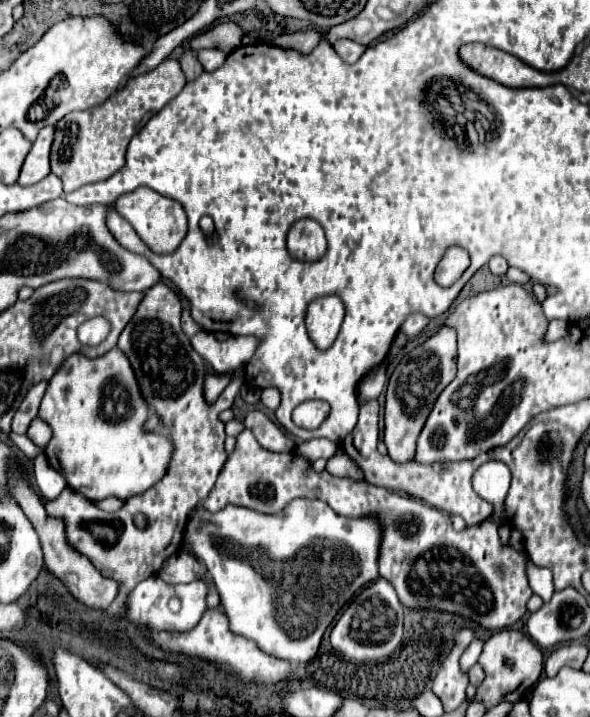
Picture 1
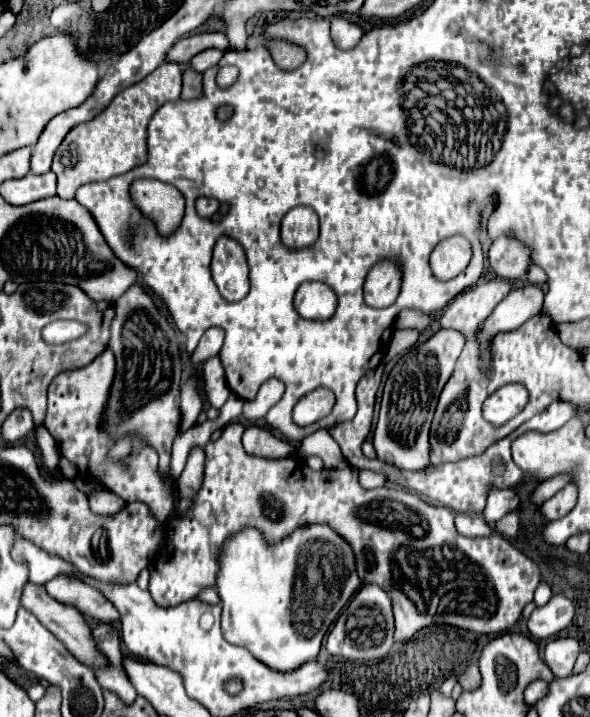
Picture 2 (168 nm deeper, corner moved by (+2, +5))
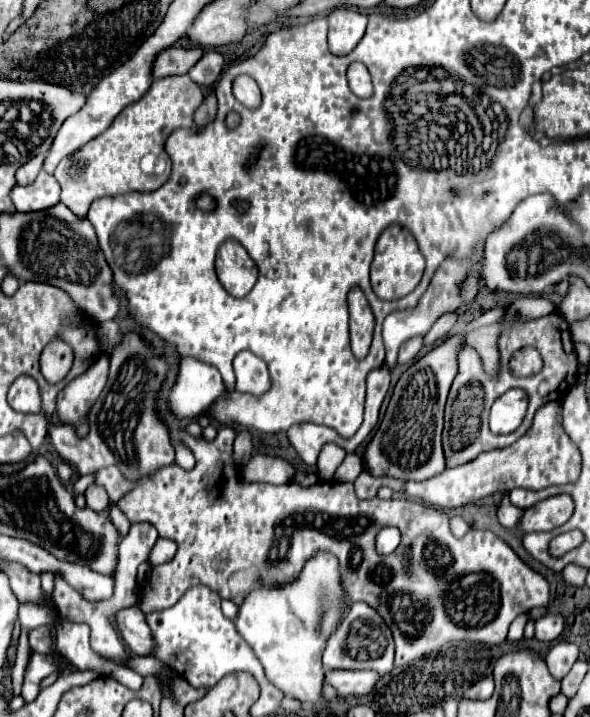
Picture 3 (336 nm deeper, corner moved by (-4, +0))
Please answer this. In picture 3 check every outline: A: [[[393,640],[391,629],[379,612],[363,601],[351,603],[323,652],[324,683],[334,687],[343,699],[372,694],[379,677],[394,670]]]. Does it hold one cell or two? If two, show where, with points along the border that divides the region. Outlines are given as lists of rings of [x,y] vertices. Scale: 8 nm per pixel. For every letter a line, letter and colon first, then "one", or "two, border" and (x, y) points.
A: two, border (325, 670), (328, 668), (372, 669), (379, 676)

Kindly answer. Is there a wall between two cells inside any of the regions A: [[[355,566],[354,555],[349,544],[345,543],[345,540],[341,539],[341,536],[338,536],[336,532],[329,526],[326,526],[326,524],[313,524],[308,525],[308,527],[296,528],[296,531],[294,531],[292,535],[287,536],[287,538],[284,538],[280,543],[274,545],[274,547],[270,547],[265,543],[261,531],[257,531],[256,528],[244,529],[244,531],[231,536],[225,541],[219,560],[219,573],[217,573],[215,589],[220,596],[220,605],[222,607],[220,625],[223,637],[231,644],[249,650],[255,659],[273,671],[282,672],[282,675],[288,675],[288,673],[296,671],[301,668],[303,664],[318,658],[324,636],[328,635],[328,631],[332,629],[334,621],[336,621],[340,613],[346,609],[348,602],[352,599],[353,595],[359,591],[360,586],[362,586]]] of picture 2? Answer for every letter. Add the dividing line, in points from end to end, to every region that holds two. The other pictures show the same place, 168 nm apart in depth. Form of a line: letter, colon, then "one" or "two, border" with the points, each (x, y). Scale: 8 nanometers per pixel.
A: one

